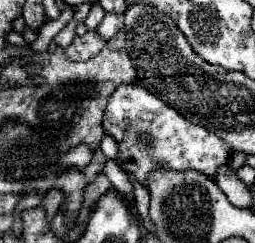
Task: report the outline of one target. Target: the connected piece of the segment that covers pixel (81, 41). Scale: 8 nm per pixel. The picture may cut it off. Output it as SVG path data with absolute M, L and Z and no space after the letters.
M86 31L84 35L76 35L70 47L64 49L64 53L70 61L88 61L96 57L106 47L106 43L108 41L102 39L96 31Z

